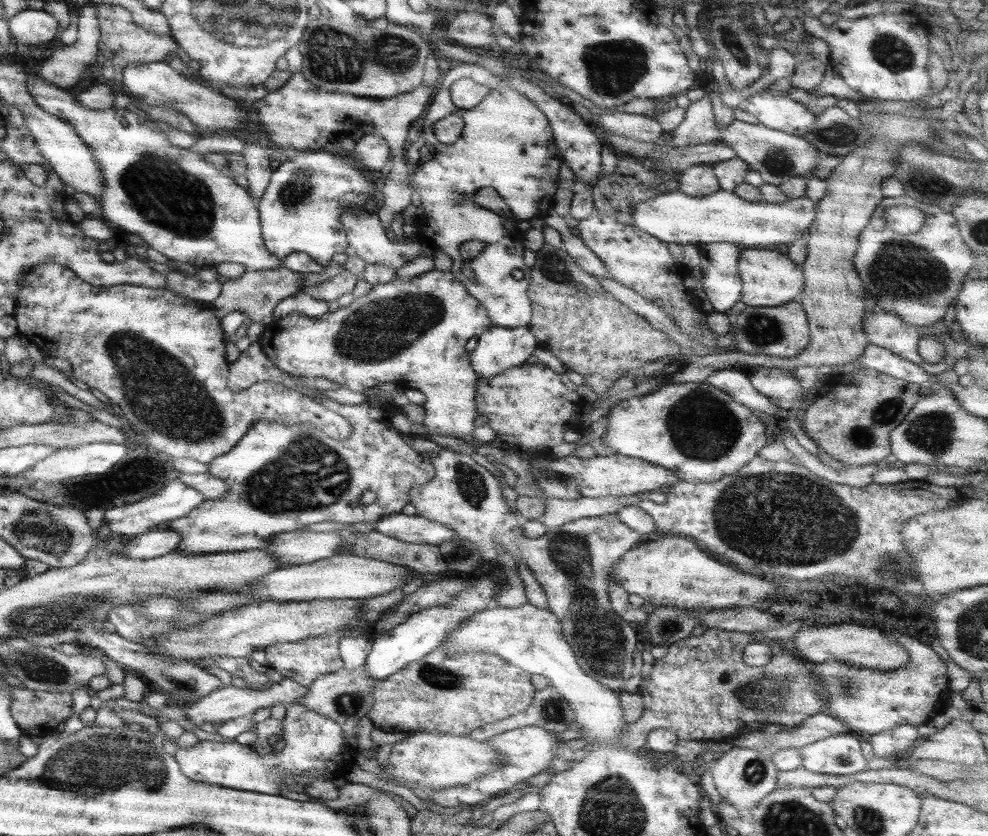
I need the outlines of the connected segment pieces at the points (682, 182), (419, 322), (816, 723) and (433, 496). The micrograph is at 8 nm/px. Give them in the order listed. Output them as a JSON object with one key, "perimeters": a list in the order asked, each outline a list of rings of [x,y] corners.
{"perimeters":[[[[698,164],[682,170],[677,174],[678,191],[691,198],[701,198],[719,191],[712,167],[713,165]]],[[[432,269],[431,271],[424,272],[423,274],[408,278],[407,280],[394,278],[389,282],[384,282],[377,286],[360,288],[354,296],[353,301],[351,301],[347,307],[339,307],[334,312],[327,312],[319,318],[309,318],[295,311],[289,312],[286,316],[283,316],[283,318],[277,321],[271,321],[269,324],[265,325],[263,333],[261,333],[257,342],[263,354],[275,365],[275,368],[278,368],[283,373],[292,374],[292,376],[309,377],[310,380],[312,380],[312,378],[325,378],[325,380],[335,382],[335,384],[341,388],[347,388],[347,390],[351,392],[360,393],[366,388],[376,387],[379,382],[393,382],[397,388],[419,390],[419,392],[425,396],[425,403],[422,404],[424,408],[424,431],[443,436],[453,436],[453,434],[469,434],[475,428],[473,419],[476,416],[474,405],[474,382],[476,381],[476,374],[471,368],[468,353],[463,346],[465,346],[465,342],[467,342],[469,338],[479,336],[484,330],[489,330],[491,326],[493,325],[491,325],[491,321],[487,318],[486,312],[483,310],[480,302],[477,302],[470,294],[467,294],[465,287],[461,286],[461,284],[454,279],[450,271],[437,271],[436,269]]],[[[821,712],[808,716],[801,724],[794,726],[792,729],[780,729],[775,734],[770,734],[770,736],[762,734],[761,730],[749,732],[749,734],[739,736],[731,744],[746,749],[756,748],[757,745],[769,745],[775,752],[782,748],[789,748],[791,745],[801,748],[816,740],[841,733],[849,733],[848,726],[826,714],[826,712]]],[[[447,447],[426,459],[434,468],[434,475],[429,482],[415,484],[410,490],[415,514],[447,526],[458,542],[471,542],[483,559],[484,568],[497,557],[495,545],[501,545],[515,563],[523,563],[543,589],[546,609],[559,619],[563,638],[574,651],[583,673],[621,693],[623,681],[634,674],[631,654],[637,634],[611,610],[607,579],[619,558],[645,537],[624,526],[616,514],[602,514],[577,518],[548,530],[540,538],[526,538],[521,529],[526,519],[507,507],[493,472],[475,463],[469,455]]]]}

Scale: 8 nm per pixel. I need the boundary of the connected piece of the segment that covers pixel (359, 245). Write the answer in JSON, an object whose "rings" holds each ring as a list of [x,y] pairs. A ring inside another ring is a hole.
{"rings":[[[364,205],[346,208],[340,214],[340,223],[342,224],[348,246],[353,249],[355,256],[363,260],[366,265],[375,263],[379,266],[390,266],[396,270],[422,254],[422,241],[410,243],[389,241],[387,235],[385,236],[385,228],[382,227],[376,213],[369,213]]]}

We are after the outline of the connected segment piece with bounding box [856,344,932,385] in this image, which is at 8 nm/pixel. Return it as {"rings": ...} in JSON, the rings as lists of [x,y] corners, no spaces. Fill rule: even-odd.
{"rings":[[[868,344],[857,357],[859,366],[863,368],[888,374],[913,384],[921,384],[932,378],[920,366],[885,350],[884,348]]]}

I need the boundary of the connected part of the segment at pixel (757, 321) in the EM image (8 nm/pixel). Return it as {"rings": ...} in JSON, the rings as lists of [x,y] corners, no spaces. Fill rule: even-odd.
{"rings":[[[797,300],[776,307],[745,305],[738,314],[731,315],[731,321],[737,324],[733,341],[739,353],[791,358],[799,354],[809,341],[806,316]]]}

